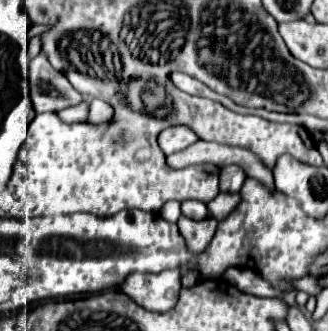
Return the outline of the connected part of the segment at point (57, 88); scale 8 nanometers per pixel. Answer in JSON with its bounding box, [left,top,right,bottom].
[29,55,83,111]

